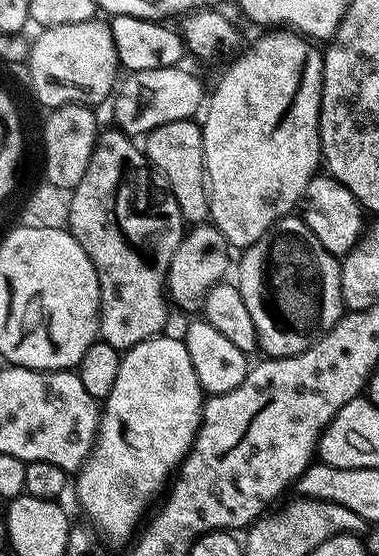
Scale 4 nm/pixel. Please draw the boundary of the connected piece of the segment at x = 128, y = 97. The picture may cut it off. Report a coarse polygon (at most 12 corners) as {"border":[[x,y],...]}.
{"border":[[181,65],[130,72],[113,125],[145,136],[193,119],[207,87]]}

